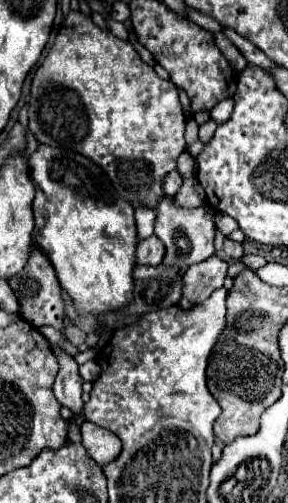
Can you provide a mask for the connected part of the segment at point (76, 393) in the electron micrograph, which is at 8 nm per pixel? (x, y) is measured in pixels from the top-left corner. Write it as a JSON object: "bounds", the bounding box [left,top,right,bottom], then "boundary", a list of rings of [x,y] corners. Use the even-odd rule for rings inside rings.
{"bounds":[52,347,82,417],"boundary":[[[54,347],[52,349],[58,363],[60,363],[60,371],[58,377],[54,381],[54,395],[56,399],[64,405],[70,407],[74,411],[74,417],[82,411],[82,375],[80,375],[80,365],[76,363],[76,359],[66,353],[62,347]]]}

